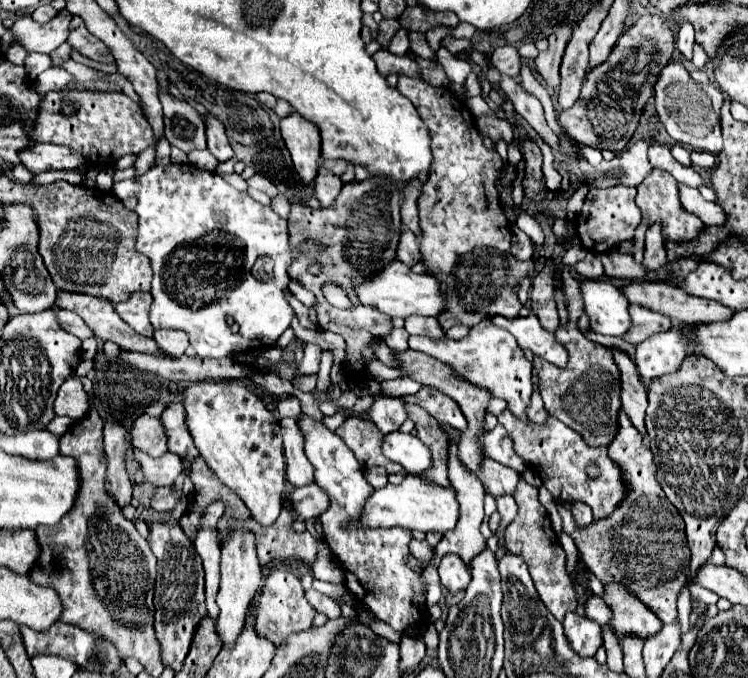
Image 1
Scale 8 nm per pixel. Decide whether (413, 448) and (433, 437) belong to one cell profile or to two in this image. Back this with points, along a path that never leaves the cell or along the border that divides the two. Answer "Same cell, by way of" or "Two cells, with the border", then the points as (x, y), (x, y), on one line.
Two cells, with the border (417, 435), (419, 440), (427, 445), (433, 459), (432, 468), (425, 476)

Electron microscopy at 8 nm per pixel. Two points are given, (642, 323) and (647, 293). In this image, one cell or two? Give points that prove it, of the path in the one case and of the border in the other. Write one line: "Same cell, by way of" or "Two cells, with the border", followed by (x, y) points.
Two cells, with the border (630, 304), (640, 304), (650, 308), (653, 312), (664, 314), (672, 320), (673, 328)

